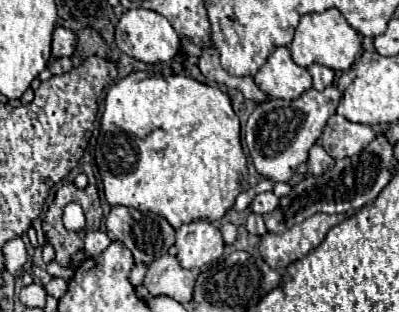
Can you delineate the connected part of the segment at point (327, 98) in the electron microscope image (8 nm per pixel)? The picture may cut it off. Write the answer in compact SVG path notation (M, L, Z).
M331 84L323 92L311 88L297 100L267 100L259 104L245 126L245 142L257 172L273 182L289 182L295 168L307 162L307 152L321 136L327 120L335 114L339 98L339 88Z

